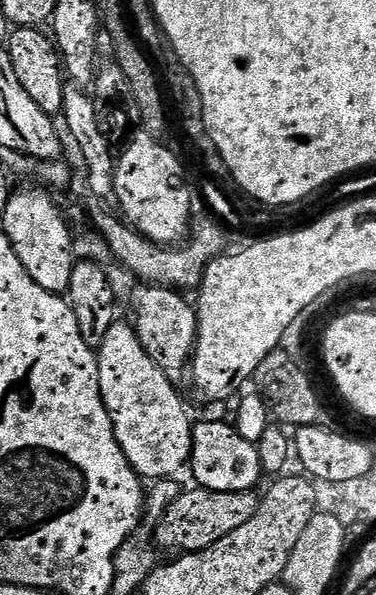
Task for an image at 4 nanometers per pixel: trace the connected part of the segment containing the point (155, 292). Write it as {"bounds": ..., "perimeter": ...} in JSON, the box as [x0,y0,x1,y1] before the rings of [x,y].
{"bounds":[131,284,199,385],"perimeter":[[[143,284],[135,286],[131,292],[131,316],[133,327],[141,346],[145,350],[145,354],[149,354],[149,358],[153,358],[155,365],[165,374],[165,378],[169,378],[172,384],[182,385],[182,380],[188,379],[191,371],[191,361],[195,355],[195,343],[199,337],[199,313],[196,305],[186,300],[182,291],[174,288],[158,288],[155,284]]]}

